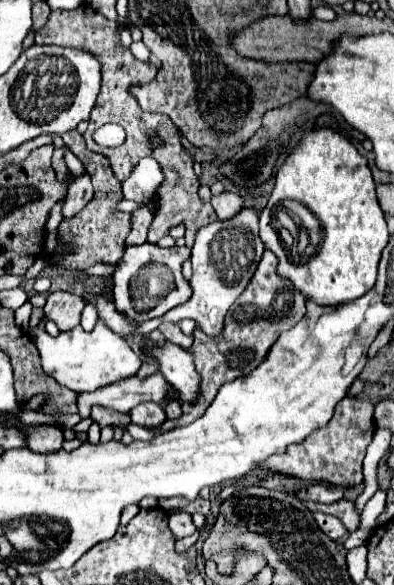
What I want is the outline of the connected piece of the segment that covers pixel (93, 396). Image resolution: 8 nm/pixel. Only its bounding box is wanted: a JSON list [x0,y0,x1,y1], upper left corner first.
[76,372,178,418]

